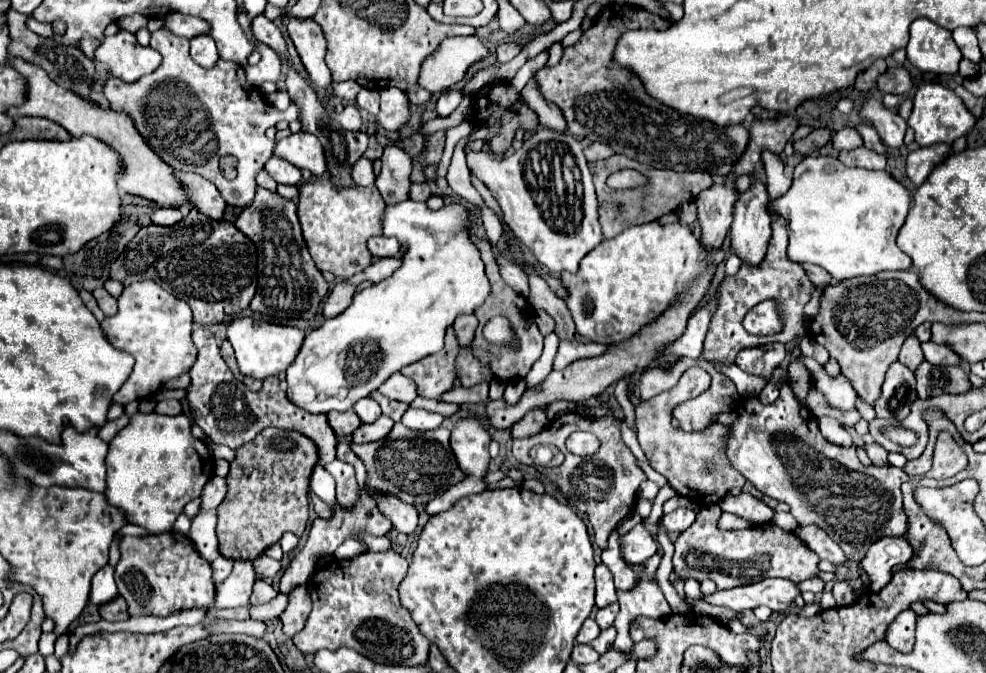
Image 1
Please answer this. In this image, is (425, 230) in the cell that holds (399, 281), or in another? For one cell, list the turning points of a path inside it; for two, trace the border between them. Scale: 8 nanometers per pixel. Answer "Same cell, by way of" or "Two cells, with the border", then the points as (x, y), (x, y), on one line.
Same cell, by way of (409, 255)

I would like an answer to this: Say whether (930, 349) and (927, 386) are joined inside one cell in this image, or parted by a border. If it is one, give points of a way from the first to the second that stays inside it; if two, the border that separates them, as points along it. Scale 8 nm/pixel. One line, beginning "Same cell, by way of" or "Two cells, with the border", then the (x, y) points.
Two cells, with the border (924, 361), (929, 362), (930, 364), (944, 366), (963, 364)

